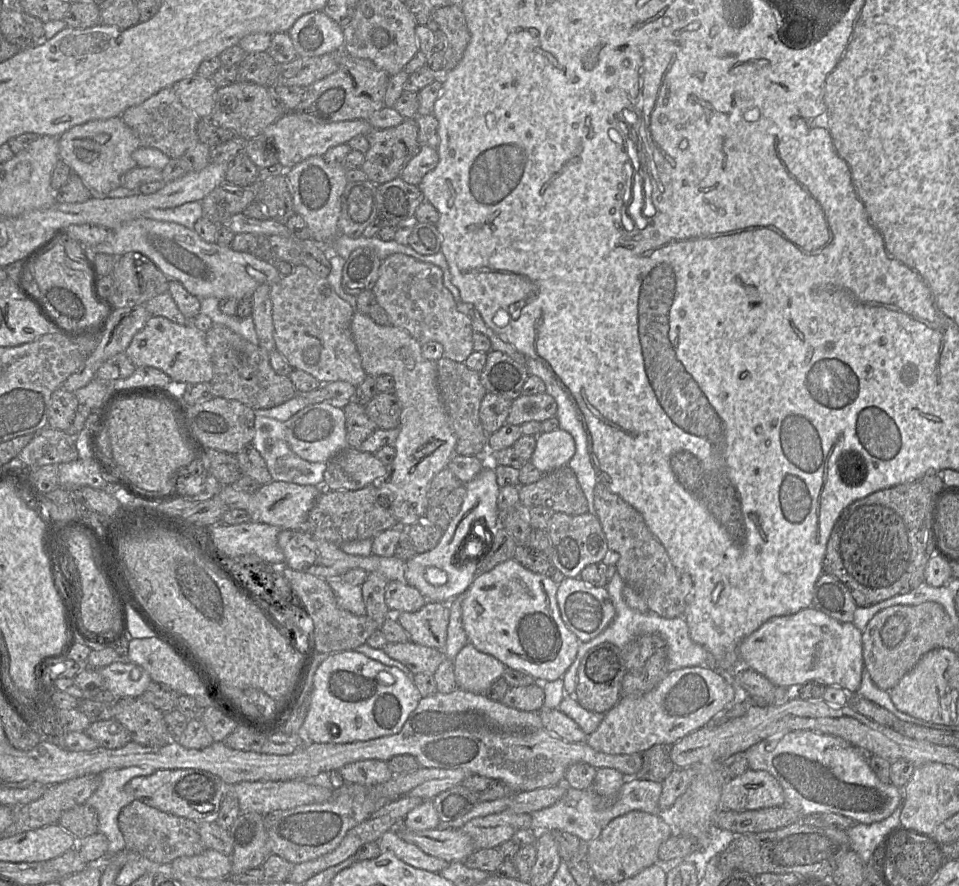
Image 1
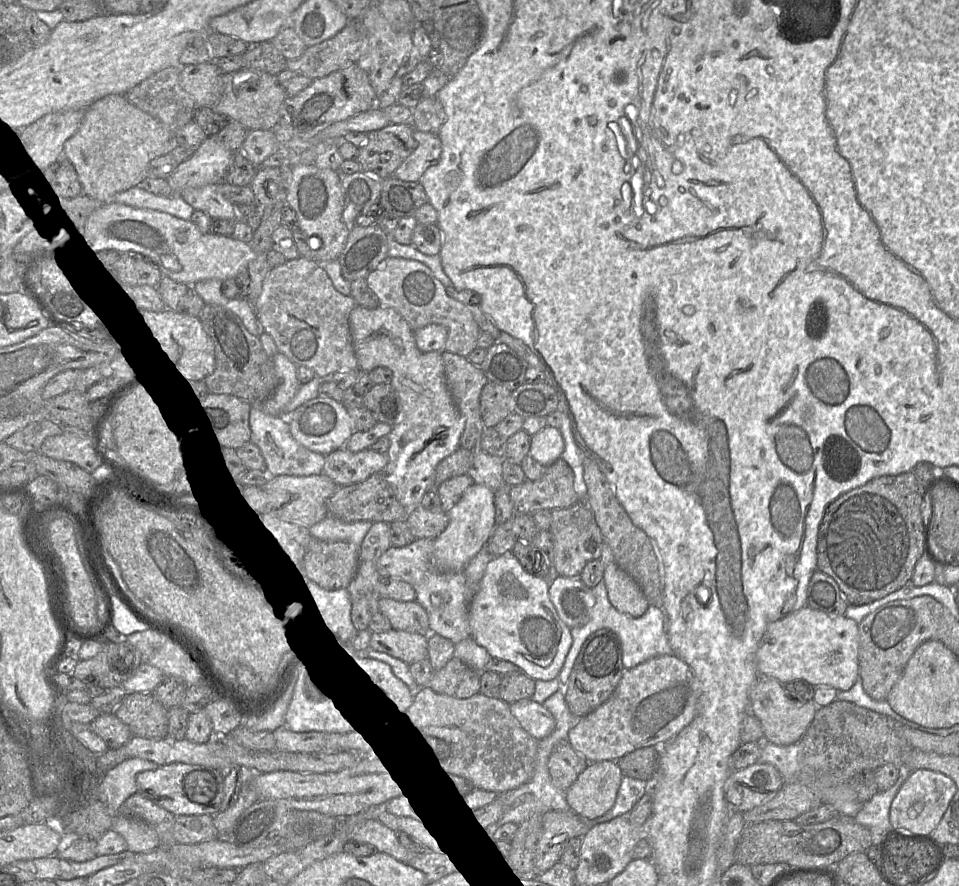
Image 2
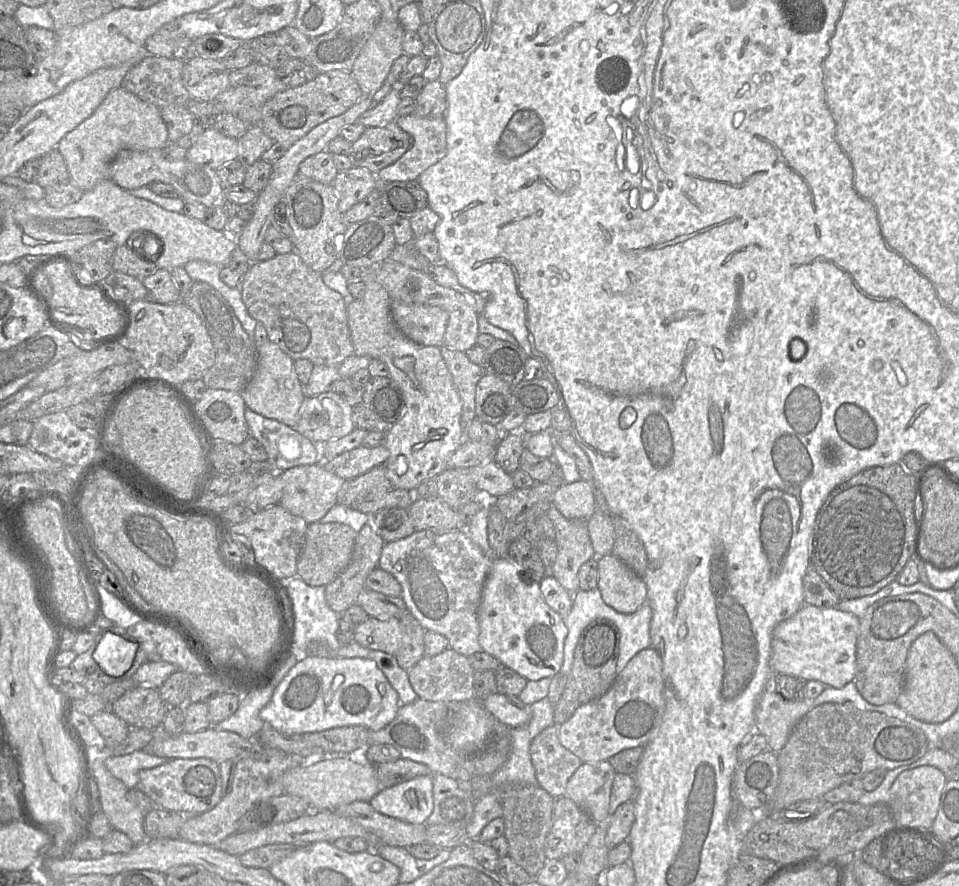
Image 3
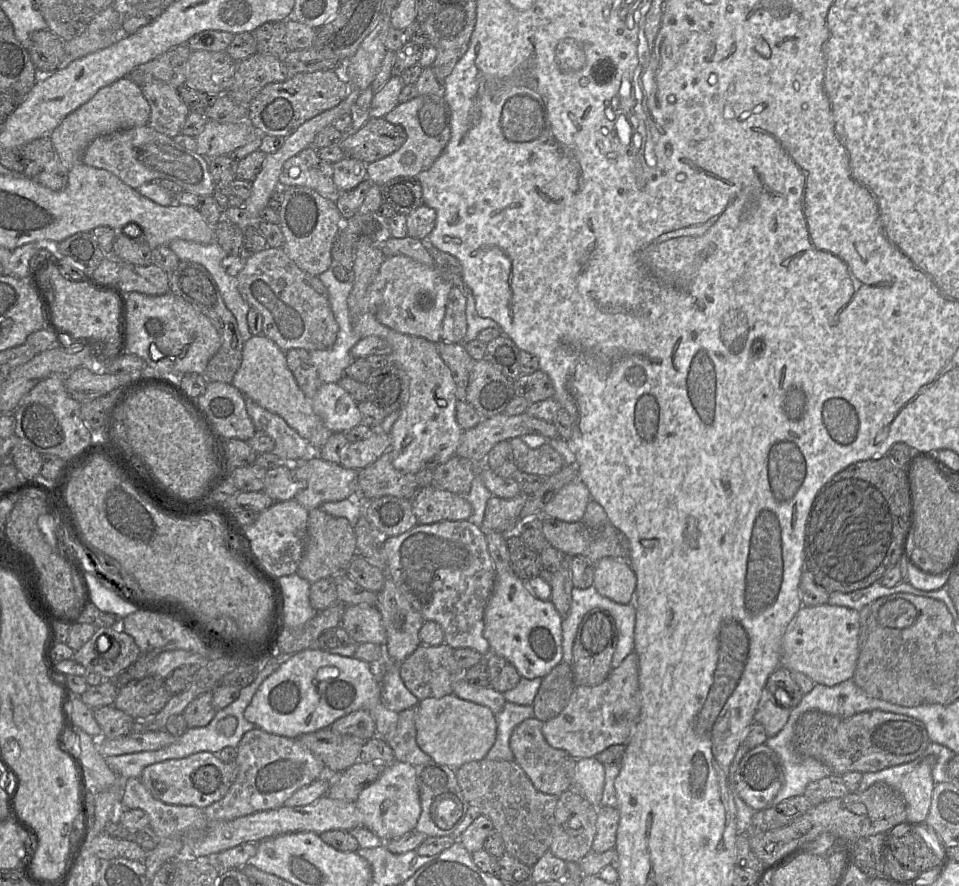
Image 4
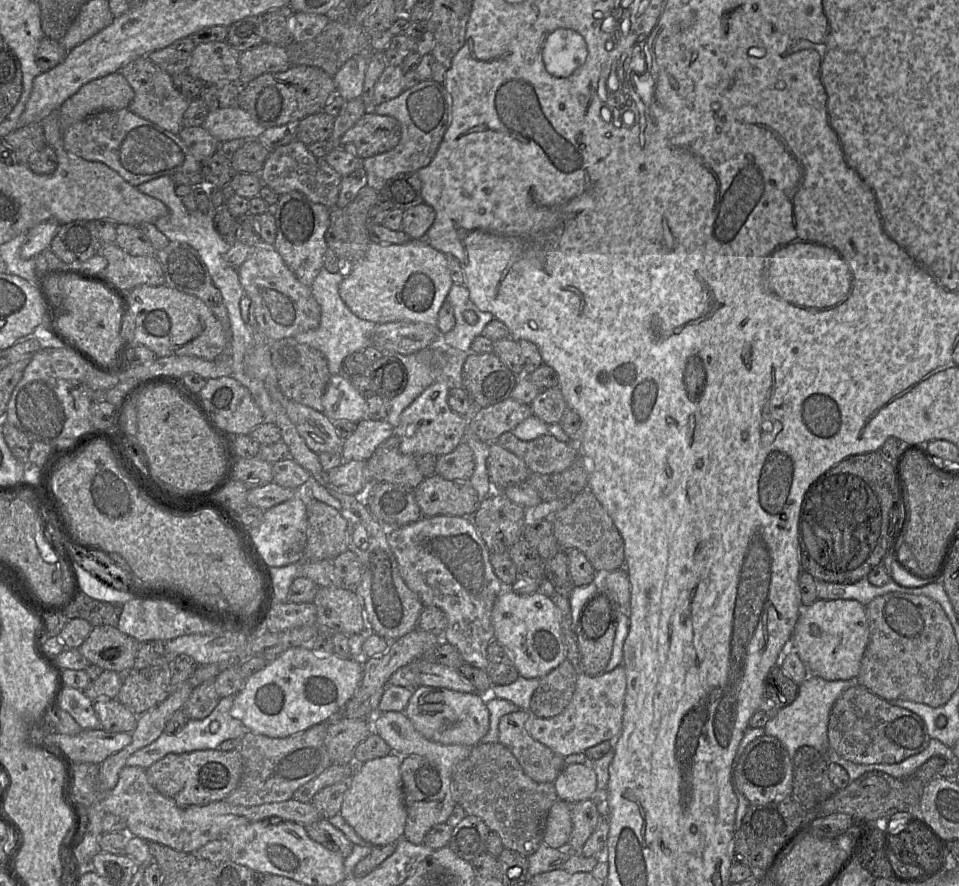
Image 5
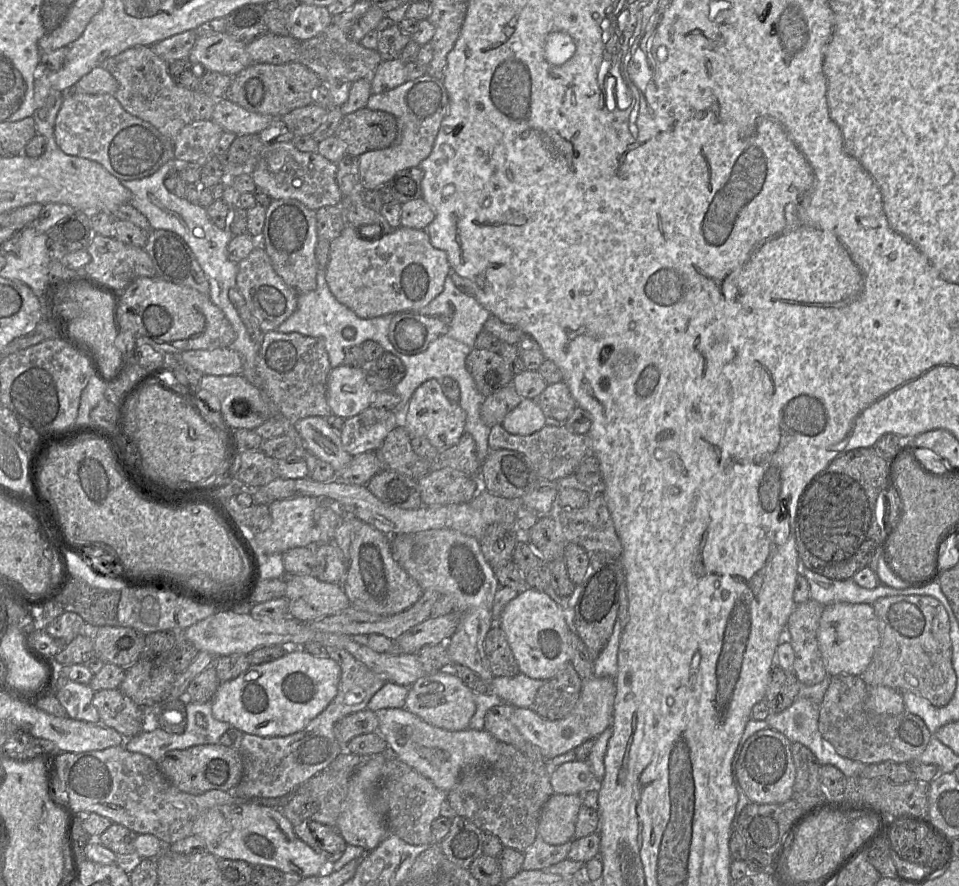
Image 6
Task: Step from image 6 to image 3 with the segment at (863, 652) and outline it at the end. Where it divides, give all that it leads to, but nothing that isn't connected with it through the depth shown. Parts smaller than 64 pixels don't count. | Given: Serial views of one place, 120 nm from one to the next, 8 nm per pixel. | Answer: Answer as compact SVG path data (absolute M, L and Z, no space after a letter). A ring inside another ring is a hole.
M803 604L792 617L777 624L772 631L771 671L842 688L854 681L856 674L858 629L859 619L850 612Z

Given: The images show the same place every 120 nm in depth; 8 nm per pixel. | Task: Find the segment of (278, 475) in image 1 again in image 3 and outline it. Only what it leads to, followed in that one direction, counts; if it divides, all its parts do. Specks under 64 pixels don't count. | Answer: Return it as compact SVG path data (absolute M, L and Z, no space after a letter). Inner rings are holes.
M248 407L245 409L245 419L250 436L263 445L275 472L323 462L320 446L296 428L266 418Z

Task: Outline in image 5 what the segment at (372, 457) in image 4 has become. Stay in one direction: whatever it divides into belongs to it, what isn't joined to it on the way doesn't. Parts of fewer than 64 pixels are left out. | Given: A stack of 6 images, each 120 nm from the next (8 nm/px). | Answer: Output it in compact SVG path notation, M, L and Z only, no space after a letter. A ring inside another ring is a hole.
M386 419L360 420L350 437L343 441L342 460L367 461L382 442L394 435L394 431L395 427Z

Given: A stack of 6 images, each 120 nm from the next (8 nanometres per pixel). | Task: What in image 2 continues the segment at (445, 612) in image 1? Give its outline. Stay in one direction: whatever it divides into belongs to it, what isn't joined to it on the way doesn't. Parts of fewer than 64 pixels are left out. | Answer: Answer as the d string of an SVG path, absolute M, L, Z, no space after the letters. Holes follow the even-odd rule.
M380 597L378 606L379 612L390 621L393 629L413 632L426 637L430 635L428 614L416 601L400 602Z

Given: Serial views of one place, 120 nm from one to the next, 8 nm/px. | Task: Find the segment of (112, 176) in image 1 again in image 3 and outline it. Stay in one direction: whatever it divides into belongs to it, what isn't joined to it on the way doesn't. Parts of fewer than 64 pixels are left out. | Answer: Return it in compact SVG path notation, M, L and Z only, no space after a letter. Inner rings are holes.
M118 87L110 91L95 111L57 144L70 175L70 180L83 192L99 181L109 179L109 169L116 155L125 149L164 149L168 132L159 108L145 102L128 90Z

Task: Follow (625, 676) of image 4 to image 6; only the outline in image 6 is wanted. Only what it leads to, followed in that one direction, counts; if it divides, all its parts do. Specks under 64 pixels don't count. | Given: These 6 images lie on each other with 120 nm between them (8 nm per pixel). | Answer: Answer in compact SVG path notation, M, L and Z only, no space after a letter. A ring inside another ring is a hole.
M596 677L582 679L579 699L572 711L559 720L540 717L531 708L514 708L511 722L520 734L538 748L545 760L575 749L588 739L596 739L613 722L616 684L614 678Z

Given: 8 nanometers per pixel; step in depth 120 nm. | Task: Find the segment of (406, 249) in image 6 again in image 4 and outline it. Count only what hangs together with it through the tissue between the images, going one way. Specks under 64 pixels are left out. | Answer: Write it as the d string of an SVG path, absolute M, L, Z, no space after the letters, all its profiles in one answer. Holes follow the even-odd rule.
M404 255L386 256L368 287L369 310L381 324L396 332L438 343L442 340L442 322L452 287L434 267Z

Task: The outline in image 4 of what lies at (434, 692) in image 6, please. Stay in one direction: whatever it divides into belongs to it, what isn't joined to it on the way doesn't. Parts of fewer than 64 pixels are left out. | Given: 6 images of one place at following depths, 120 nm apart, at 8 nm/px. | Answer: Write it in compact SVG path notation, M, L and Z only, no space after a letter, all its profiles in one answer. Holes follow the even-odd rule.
M455 696L426 698L416 705L416 741L419 748L435 762L453 770L486 757L495 743L495 714L486 706Z

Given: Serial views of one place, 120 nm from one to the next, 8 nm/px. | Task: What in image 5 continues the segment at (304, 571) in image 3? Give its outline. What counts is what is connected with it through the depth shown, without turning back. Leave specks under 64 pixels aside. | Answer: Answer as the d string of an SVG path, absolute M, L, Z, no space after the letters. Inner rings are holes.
M309 495L306 498L307 541L299 562L332 561L348 550L347 521L335 508Z

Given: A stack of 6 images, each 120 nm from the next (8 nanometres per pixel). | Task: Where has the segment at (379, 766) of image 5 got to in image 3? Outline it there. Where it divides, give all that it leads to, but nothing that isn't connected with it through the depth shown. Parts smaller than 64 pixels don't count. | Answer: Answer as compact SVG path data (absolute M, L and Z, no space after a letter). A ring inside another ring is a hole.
M432 775L418 776L387 787L369 803L386 816L411 824L423 824L433 811Z

